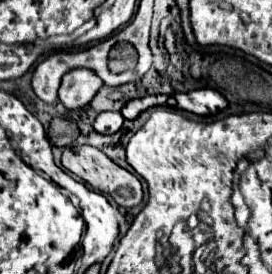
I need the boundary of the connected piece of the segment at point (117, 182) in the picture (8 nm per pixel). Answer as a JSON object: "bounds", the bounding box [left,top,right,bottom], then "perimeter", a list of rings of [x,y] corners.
{"bounds":[61,146,143,208],"perimeter":[[[69,146],[69,148],[65,148],[61,154],[61,164],[65,170],[69,170],[77,178],[81,178],[85,184],[89,184],[93,190],[97,190],[105,196],[111,196],[119,206],[133,208],[133,206],[139,206],[143,200],[143,188],[141,188],[139,178],[135,174],[131,174],[129,170],[117,166],[111,158],[107,158],[101,150],[97,150],[93,146],[77,146],[77,148]]]}

